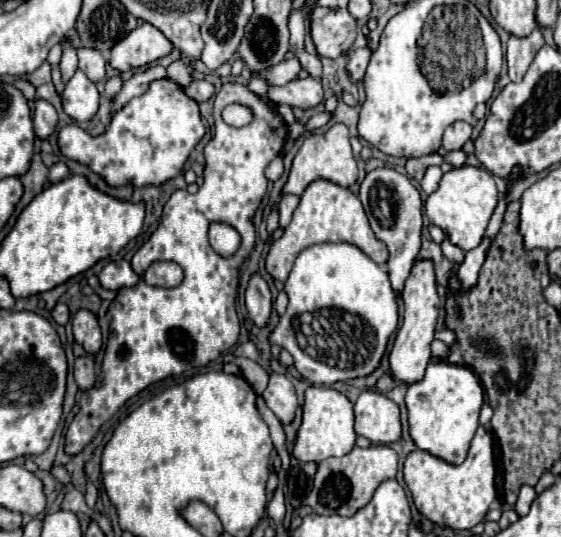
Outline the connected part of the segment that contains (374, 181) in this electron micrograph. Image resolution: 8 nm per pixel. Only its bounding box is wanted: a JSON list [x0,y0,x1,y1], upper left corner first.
[359,167,421,295]

